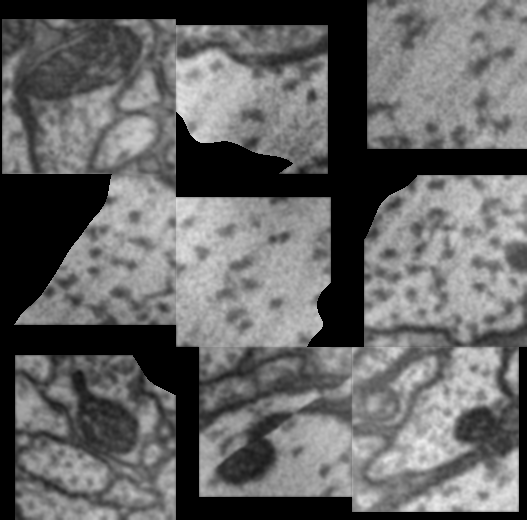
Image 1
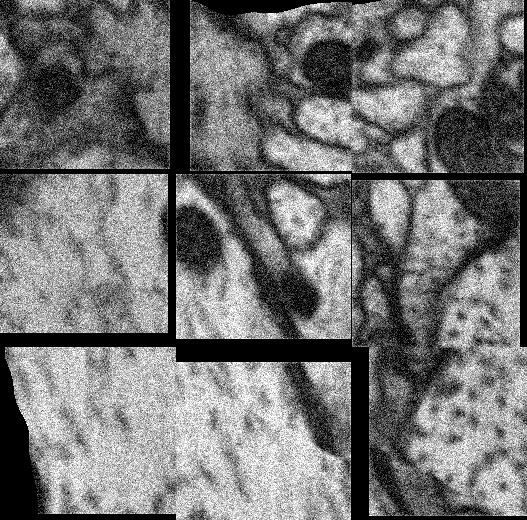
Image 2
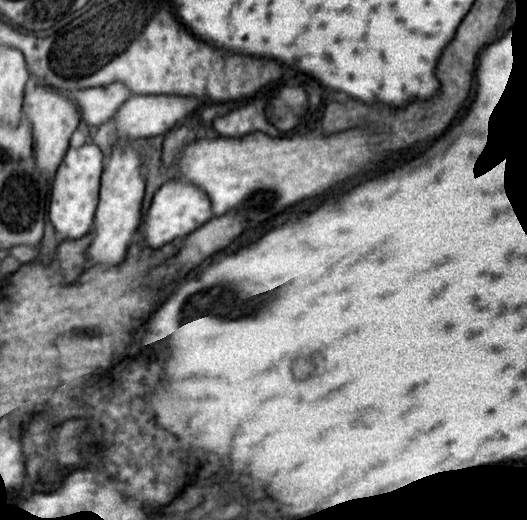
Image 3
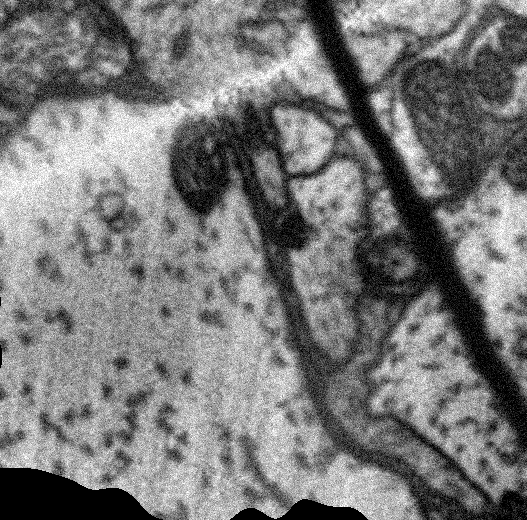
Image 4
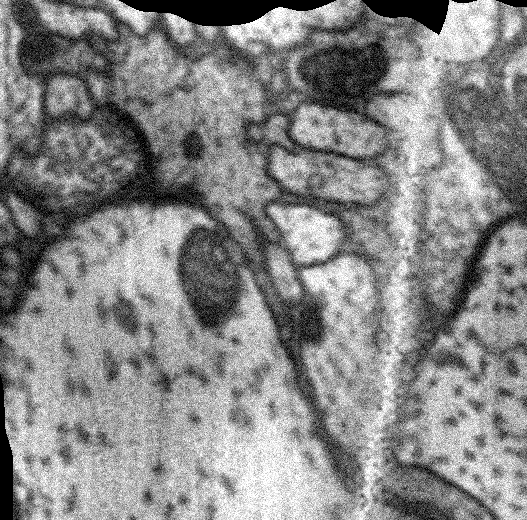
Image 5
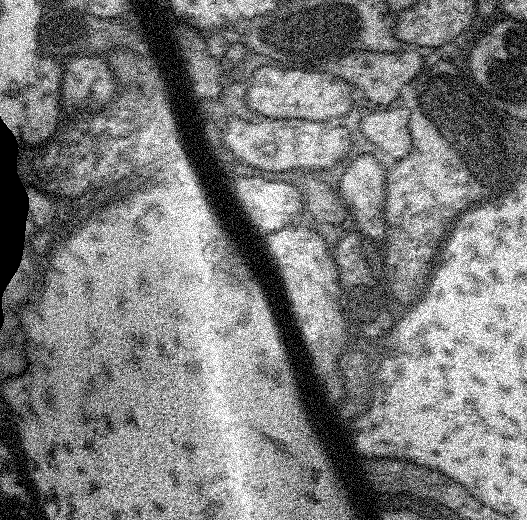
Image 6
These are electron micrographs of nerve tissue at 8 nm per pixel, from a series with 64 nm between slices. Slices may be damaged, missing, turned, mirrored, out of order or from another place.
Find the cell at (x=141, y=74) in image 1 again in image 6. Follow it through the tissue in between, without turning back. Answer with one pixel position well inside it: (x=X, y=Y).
(x=389, y=129)

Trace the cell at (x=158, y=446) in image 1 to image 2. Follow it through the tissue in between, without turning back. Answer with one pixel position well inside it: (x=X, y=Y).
(x=282, y=62)

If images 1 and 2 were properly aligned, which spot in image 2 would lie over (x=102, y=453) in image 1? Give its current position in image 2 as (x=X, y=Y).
(x=317, y=88)

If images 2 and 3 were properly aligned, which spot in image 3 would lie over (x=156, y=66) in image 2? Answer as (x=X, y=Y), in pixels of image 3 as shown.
(x=34, y=360)

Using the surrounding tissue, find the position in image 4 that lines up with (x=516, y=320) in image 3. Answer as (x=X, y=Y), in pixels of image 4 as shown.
(x=112, y=429)

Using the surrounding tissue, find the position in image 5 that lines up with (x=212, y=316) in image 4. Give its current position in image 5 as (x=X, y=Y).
(x=239, y=410)

